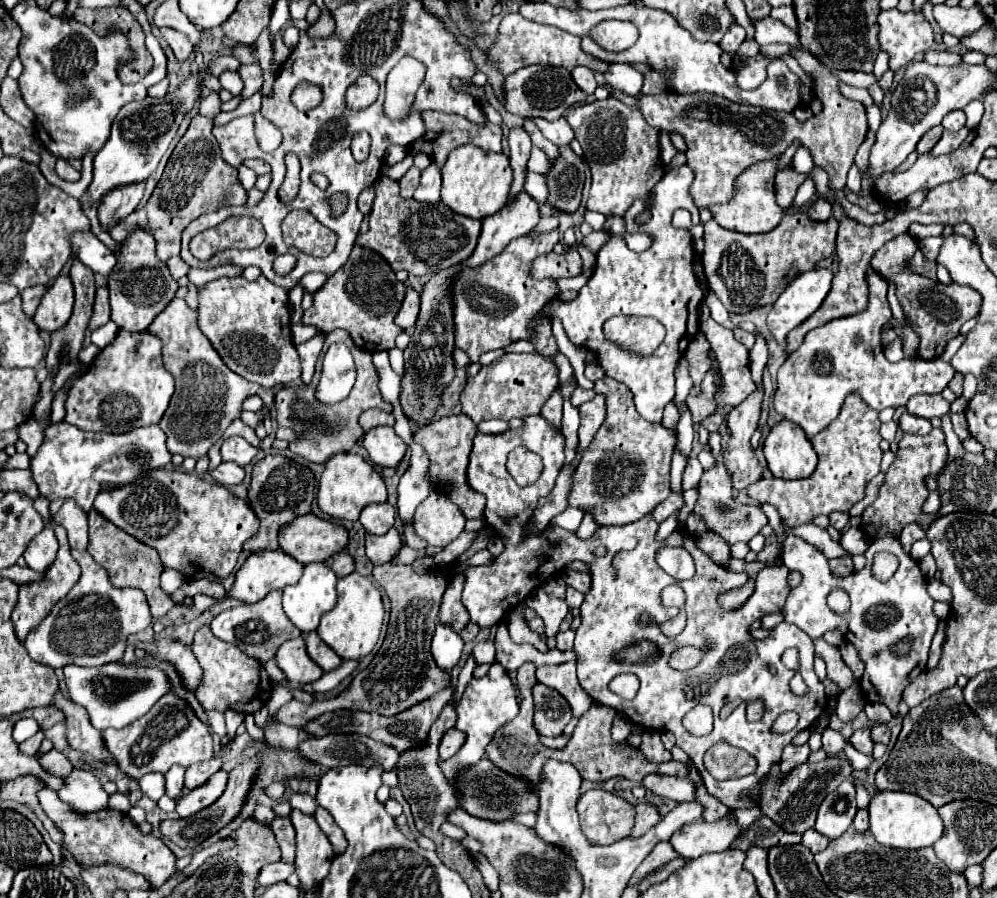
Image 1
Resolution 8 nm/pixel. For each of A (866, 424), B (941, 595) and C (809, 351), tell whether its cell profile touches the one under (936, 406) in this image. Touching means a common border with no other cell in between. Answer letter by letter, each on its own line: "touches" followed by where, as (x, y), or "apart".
A: apart
B: apart
C: touches (921, 393)

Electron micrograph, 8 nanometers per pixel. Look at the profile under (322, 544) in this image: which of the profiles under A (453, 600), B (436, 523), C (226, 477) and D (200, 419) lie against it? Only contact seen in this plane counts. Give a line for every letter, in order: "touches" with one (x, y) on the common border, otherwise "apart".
A: apart
B: apart
C: apart
D: apart

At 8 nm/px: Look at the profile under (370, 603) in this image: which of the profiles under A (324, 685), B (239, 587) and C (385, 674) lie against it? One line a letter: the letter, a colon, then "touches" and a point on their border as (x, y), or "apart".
A: touches (351, 659)
B: apart
C: touches (377, 584)

